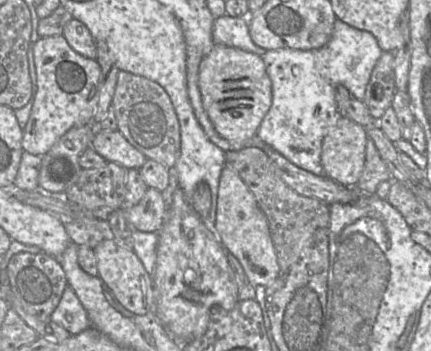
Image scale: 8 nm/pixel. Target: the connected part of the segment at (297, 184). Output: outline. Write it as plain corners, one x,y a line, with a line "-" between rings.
269,148
264,150
271,161
280,170
280,175
287,186
298,194
316,198
328,206
333,203
353,203
361,191
356,186
344,186
326,175
318,176
303,170

